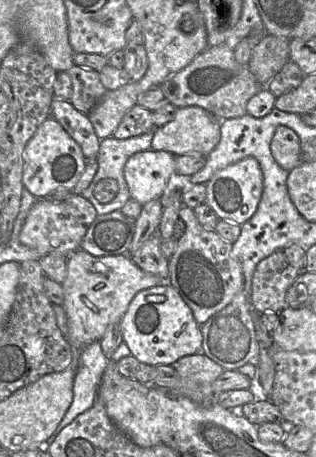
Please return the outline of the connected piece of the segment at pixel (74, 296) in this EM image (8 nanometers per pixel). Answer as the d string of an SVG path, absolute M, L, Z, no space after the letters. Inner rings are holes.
M79 249L67 258L67 275L61 283L63 309L67 315L67 340L71 346L86 347L99 341L108 326L120 322L134 296L168 281L143 271L128 254L94 256Z

